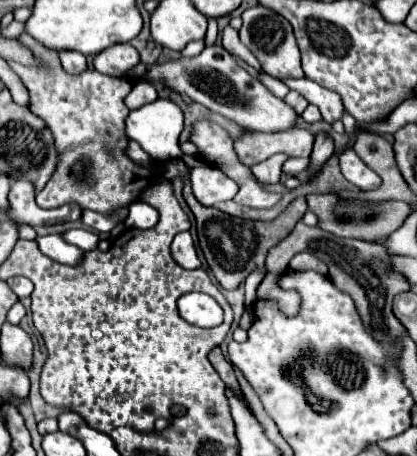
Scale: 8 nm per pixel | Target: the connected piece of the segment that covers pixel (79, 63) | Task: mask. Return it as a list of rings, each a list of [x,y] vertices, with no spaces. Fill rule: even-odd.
[[[63,51],[63,55],[59,55],[59,59],[61,59],[63,69],[67,73],[71,73],[71,75],[79,75],[79,73],[83,73],[87,69],[85,55],[81,55],[79,51]]]

